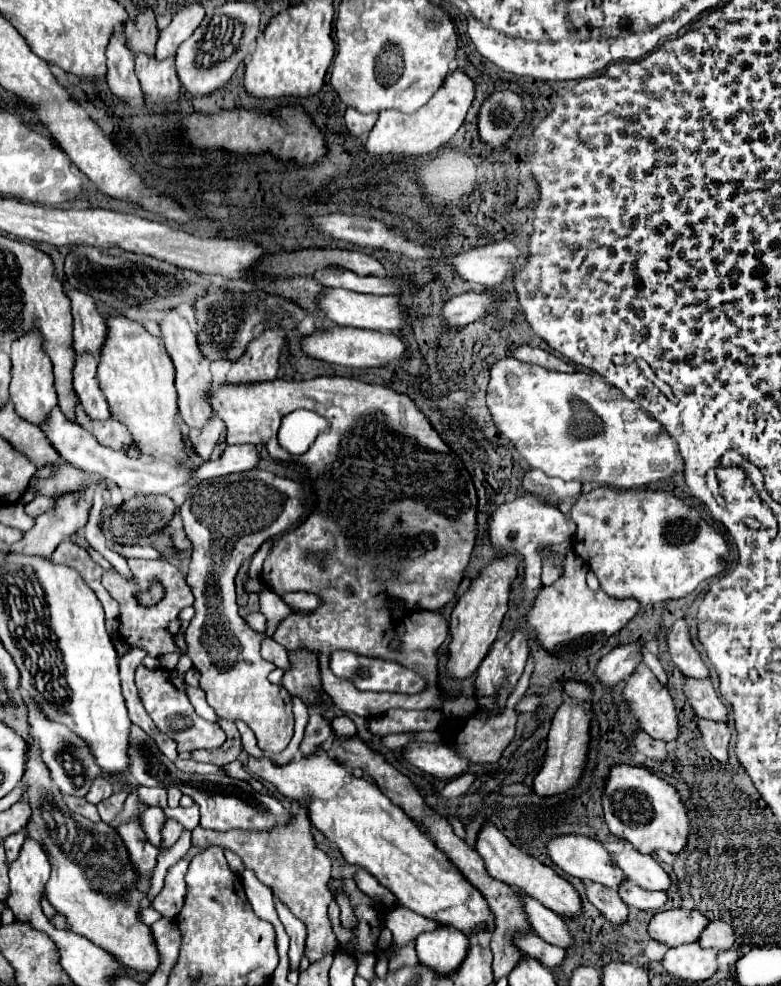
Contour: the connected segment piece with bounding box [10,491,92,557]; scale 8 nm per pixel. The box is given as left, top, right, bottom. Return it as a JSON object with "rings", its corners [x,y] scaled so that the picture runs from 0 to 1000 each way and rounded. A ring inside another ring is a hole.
{"rings":[[[95,498],[95,500],[85,500],[79,504],[69,504],[69,514],[61,516],[59,520],[49,522],[46,528],[44,528],[44,534],[38,539],[33,539],[28,549],[18,551],[13,557],[23,559],[23,561],[31,559],[36,563],[56,563],[56,565],[67,563],[67,559],[72,557],[72,553],[79,547],[90,545],[100,537],[108,537],[108,532],[113,530],[115,514],[118,514],[118,510],[115,510],[115,506],[113,506],[113,502],[108,498]]]}

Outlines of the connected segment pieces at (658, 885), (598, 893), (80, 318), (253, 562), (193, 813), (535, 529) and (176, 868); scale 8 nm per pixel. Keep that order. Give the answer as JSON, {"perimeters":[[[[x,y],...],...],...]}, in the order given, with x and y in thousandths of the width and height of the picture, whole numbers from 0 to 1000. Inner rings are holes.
{"perimeters":[[[[809,857],[799,865],[784,867],[786,875],[799,883],[802,891],[817,896],[827,904],[855,904],[860,898],[858,887],[832,867],[819,867]]],[[[750,896],[753,914],[786,938],[796,938],[804,932],[804,918],[794,912],[791,902],[771,900],[766,896]]],[[[85,285],[85,299],[92,305],[92,342],[95,342],[95,354],[100,358],[118,356],[120,360],[128,360],[128,352],[136,344],[136,326],[125,317],[120,303],[97,291],[92,293]]],[[[335,553],[320,567],[320,577],[318,577],[318,583],[320,585],[330,585],[335,581],[335,571],[341,567],[341,563],[346,561],[346,553]]],[[[248,814],[246,818],[225,818],[225,820],[218,820],[218,818],[213,818],[210,820],[213,823],[213,827],[218,827],[218,829],[228,829],[236,837],[238,837],[238,841],[248,841],[251,837],[254,837],[254,833],[256,833],[256,825],[254,825],[254,816]]],[[[671,502],[658,508],[643,510],[627,524],[627,549],[635,559],[640,561],[661,561],[671,567],[671,595],[673,599],[684,599],[694,593],[691,579],[694,579],[694,565],[689,557],[697,553],[712,553],[720,549],[730,549],[738,541],[738,530],[722,522],[712,512],[689,506],[684,502]]],[[[230,871],[225,877],[220,877],[215,881],[213,891],[210,891],[210,900],[195,914],[195,920],[202,926],[207,926],[207,930],[220,932],[233,924],[238,908],[241,908],[241,900],[238,900],[238,894],[236,894],[241,877],[243,875],[238,871]]]]}

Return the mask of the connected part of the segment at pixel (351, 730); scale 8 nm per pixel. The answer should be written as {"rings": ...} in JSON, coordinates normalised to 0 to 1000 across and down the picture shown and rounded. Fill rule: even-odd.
{"rings":[[[438,725],[430,727],[425,732],[425,738],[429,742],[431,749],[447,748],[458,744],[457,737],[449,728]]]}

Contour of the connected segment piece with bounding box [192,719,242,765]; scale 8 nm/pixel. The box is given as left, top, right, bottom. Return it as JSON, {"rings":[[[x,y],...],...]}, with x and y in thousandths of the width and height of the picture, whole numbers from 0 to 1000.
{"rings":[[[282,729],[287,741],[289,741],[289,754],[284,754],[284,758],[269,761],[248,761],[246,770],[248,772],[261,772],[261,774],[277,774],[277,776],[287,776],[294,774],[300,770],[305,770],[307,762],[310,762],[310,754],[307,754],[307,743],[302,739],[302,735],[297,731]]]}

